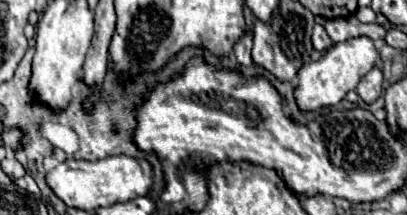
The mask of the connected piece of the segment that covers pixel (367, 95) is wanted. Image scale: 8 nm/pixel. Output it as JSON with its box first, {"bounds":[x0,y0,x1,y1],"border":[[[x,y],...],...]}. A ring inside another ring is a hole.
{"bounds":[356,68,382,104],"border":[[[372,68],[358,84],[356,88],[356,94],[366,102],[366,104],[372,104],[380,98],[382,94],[382,72],[378,68]]]}

